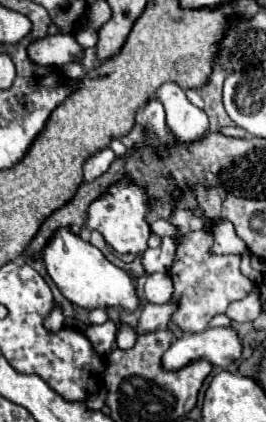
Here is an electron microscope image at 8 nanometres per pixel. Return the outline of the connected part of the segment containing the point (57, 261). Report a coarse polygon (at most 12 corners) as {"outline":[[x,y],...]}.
{"outline":[[67,227],[43,247],[61,293],[85,309],[141,303],[129,273]]}

